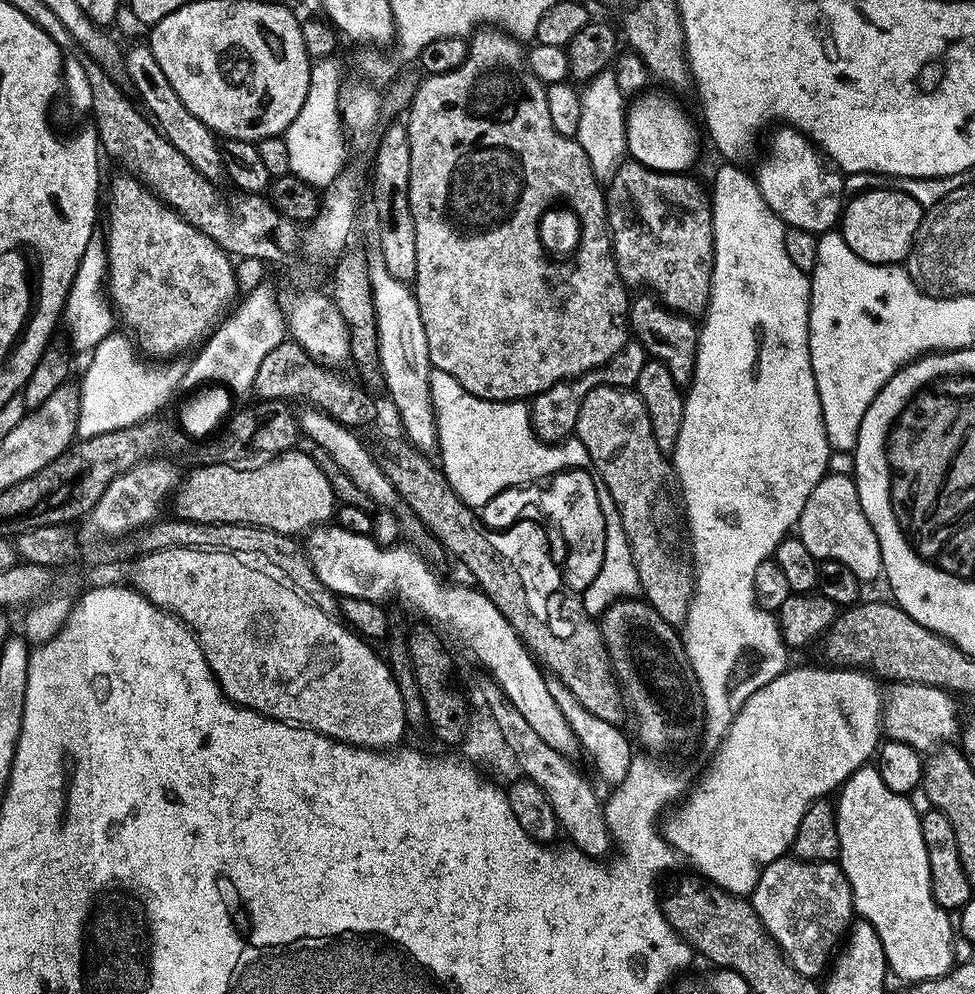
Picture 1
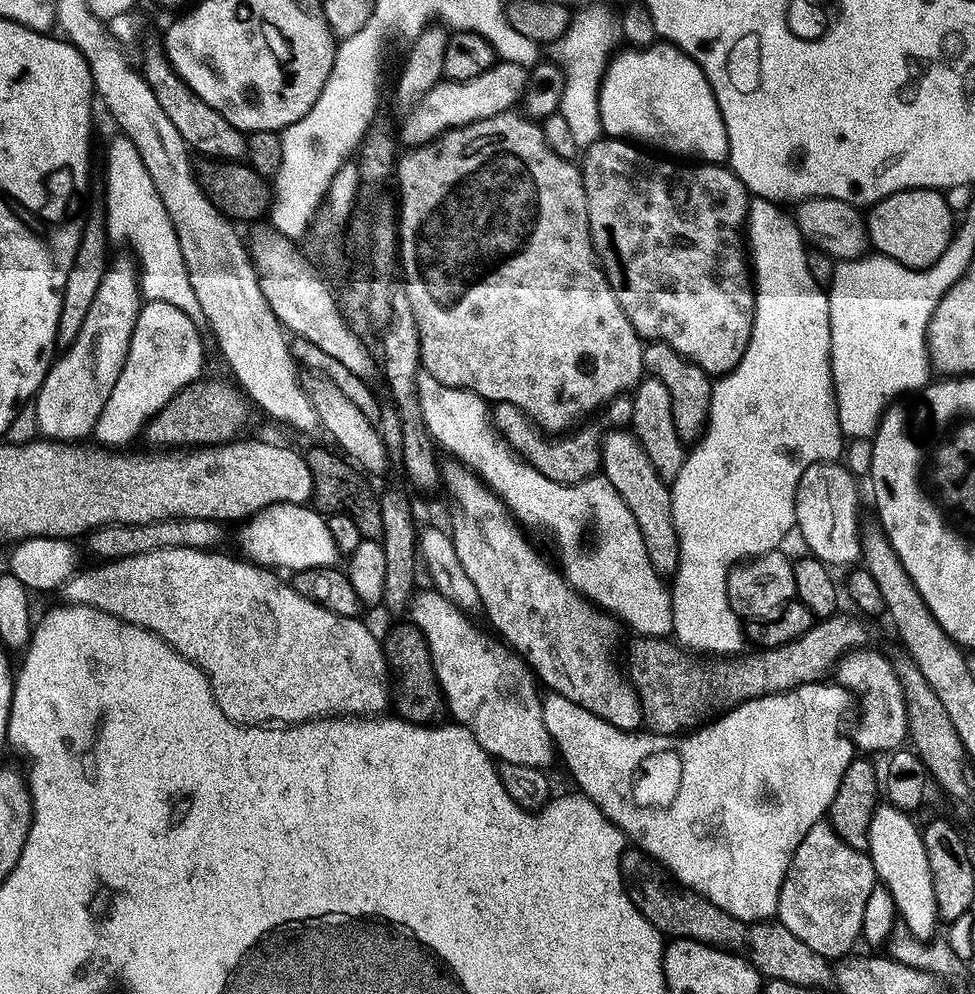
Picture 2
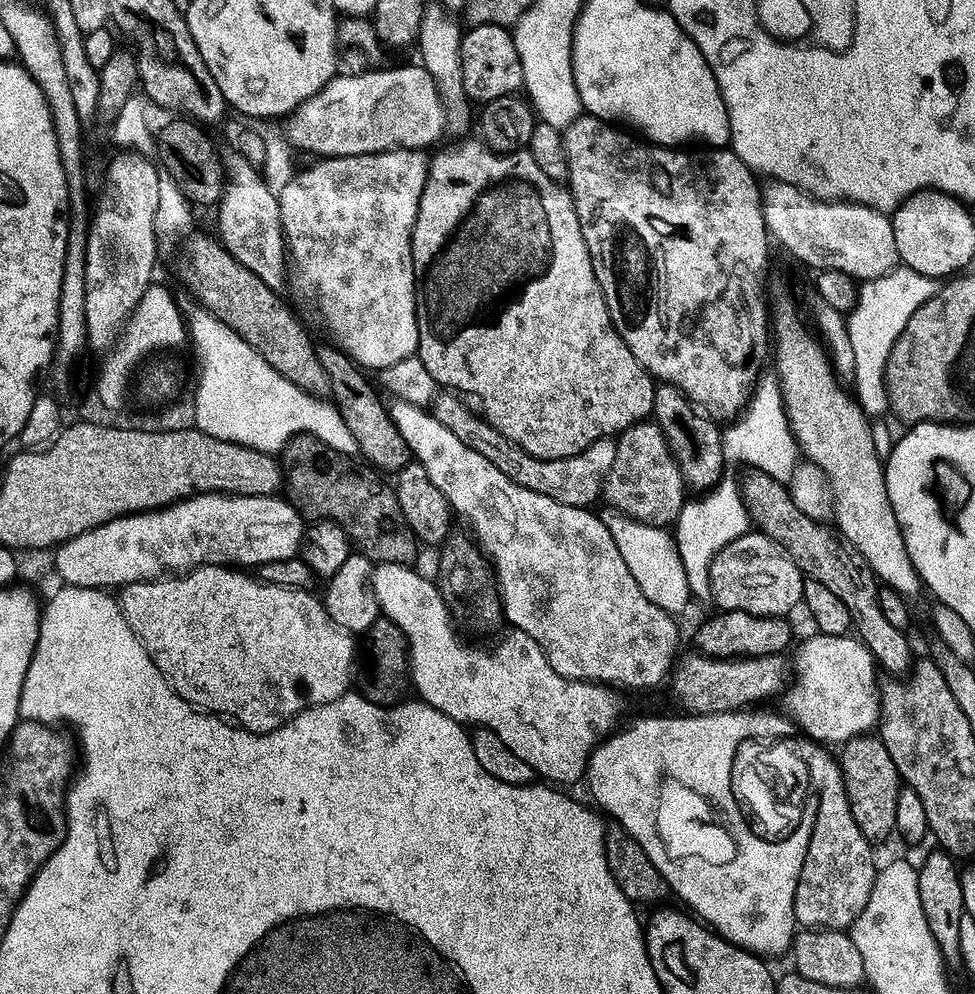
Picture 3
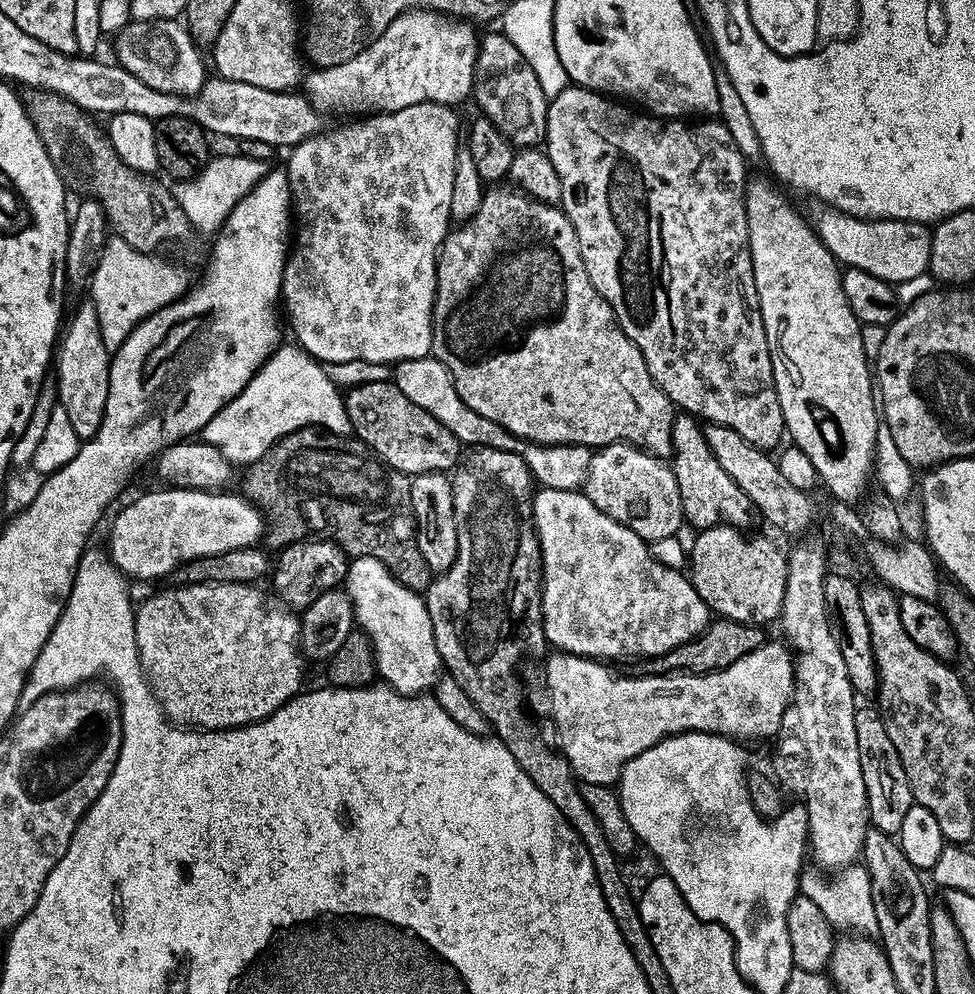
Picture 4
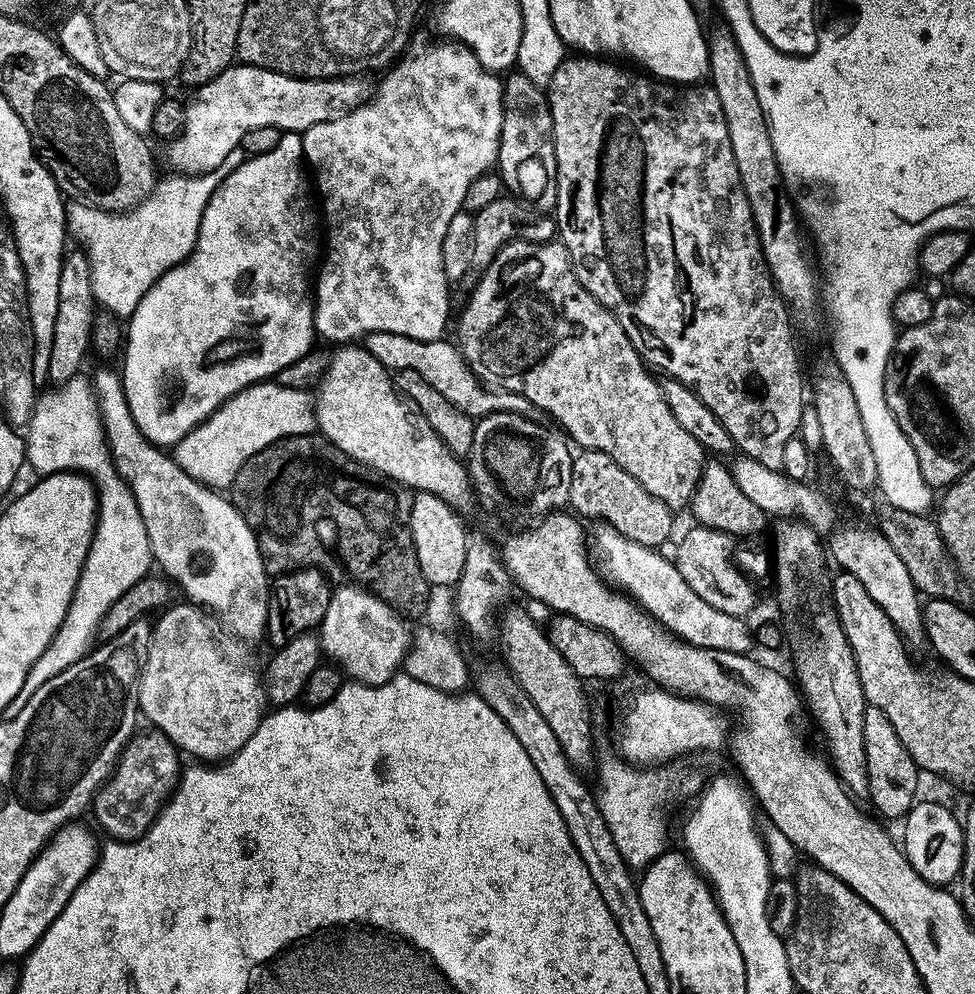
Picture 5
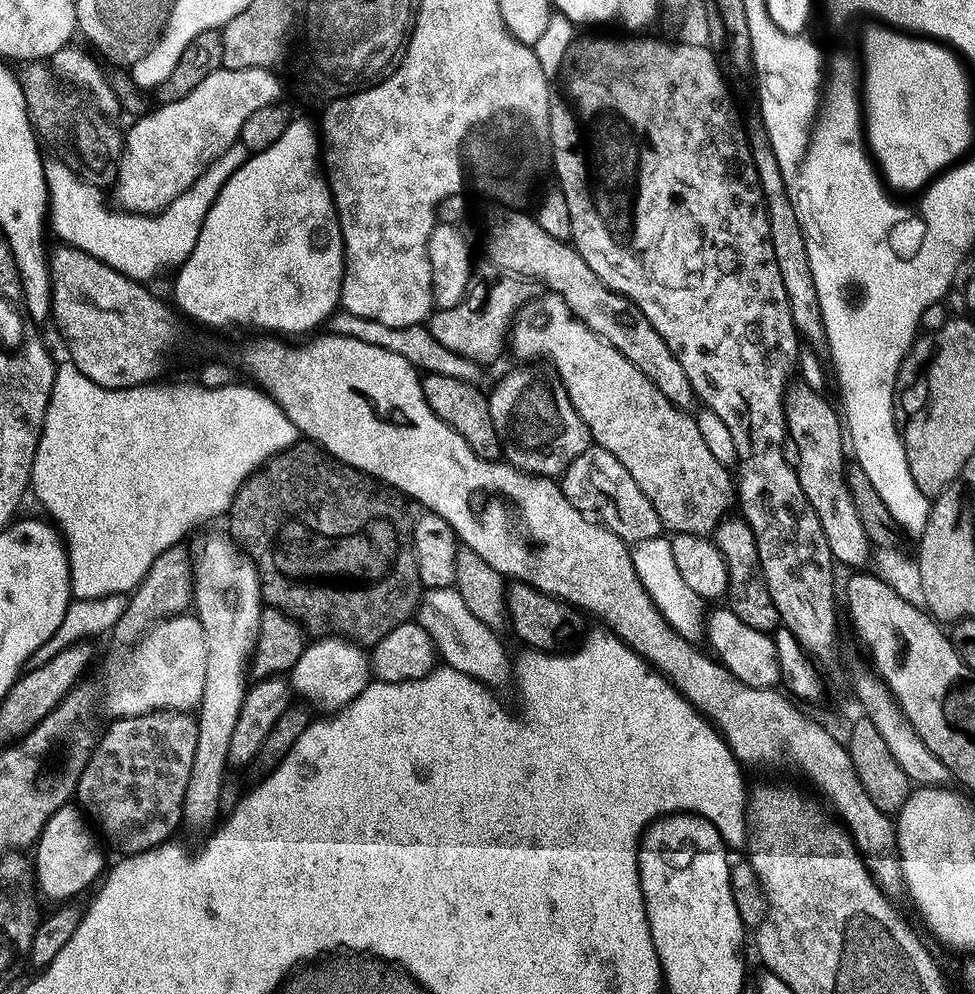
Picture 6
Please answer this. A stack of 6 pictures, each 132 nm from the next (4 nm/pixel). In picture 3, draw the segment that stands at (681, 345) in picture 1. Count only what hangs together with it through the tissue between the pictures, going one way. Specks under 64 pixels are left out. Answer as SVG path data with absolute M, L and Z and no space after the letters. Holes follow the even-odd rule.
M656 384L656 393L652 403L654 422L664 431L672 453L678 462L685 485L689 489L711 490L720 483L725 475L724 437L722 428L707 412L696 407L696 403L685 392L673 384ZM724 472L724 473L723 473Z

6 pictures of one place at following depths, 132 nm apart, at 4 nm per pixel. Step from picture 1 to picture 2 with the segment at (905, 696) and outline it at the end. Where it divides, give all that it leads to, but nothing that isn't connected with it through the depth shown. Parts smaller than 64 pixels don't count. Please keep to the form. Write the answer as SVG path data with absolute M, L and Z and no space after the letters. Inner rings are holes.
M857 650L848 653L842 657L839 664L834 669L835 683L841 688L845 688L849 694L856 692L864 692L864 717L860 720L860 725L854 731L854 744L857 749L860 748L861 753L872 754L868 752L884 752L891 753L893 750L901 747L900 743L905 743L908 734L908 719L906 718L906 706L904 705L904 695L902 694L902 686L898 682L898 674L894 674L894 666L891 659L880 652L868 652L869 650Z

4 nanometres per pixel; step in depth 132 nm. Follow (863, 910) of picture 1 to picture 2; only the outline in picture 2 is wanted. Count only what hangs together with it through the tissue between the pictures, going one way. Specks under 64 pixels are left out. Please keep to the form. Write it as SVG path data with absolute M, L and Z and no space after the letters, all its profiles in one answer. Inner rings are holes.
M884 802L870 818L870 830L868 831L868 857L876 871L876 879L888 888L894 902L899 919L903 927L912 936L928 938L938 925L936 903L934 902L934 886L930 878L930 866L925 862L926 850L923 843L903 844L900 841L900 827L912 832L918 828L917 821L909 813L900 808L893 808L891 804ZM880 836L885 836L889 844L880 844Z

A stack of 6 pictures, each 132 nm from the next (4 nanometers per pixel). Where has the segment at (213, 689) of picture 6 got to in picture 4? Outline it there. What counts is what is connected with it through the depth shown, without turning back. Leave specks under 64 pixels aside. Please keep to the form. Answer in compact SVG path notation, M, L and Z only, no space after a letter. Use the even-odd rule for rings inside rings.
M84 302L80 313L69 324L67 321L66 331L58 346L60 366L56 372L54 370L59 385L59 403L66 410L74 430L82 438L95 436L104 420L110 382L110 348L108 352L104 344L107 344L106 338L100 332L100 323L94 306L90 302ZM67 328L68 333L66 333Z

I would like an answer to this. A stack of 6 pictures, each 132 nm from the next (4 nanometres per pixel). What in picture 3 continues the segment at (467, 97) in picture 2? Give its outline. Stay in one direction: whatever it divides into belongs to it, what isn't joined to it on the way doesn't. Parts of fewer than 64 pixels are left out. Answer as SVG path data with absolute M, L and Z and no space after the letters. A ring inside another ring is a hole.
M421 64L370 70L358 74L338 74L316 95L312 95L292 113L294 123L286 132L288 142L297 150L323 157L354 157L358 154L386 152L394 148L419 148L434 143L445 133L447 112L436 83Z

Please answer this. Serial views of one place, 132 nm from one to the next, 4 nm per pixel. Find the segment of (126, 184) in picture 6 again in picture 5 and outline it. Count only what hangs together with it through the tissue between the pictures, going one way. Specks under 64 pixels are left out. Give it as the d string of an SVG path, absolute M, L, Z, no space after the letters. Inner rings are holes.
M233 63L218 78L203 85L199 89L200 97L184 110L184 129L167 141L168 164L176 174L199 174L202 172L214 172L219 169L221 163L230 154L230 150L240 147L240 140L250 130L258 130L258 126L274 126L281 133L304 133L310 126L318 122L333 120L335 116L341 116L343 112L349 112L359 104L365 103L370 96L367 79L360 76L349 76L338 80L299 80L293 76L287 76L281 72L271 72L265 68L256 68L253 64Z

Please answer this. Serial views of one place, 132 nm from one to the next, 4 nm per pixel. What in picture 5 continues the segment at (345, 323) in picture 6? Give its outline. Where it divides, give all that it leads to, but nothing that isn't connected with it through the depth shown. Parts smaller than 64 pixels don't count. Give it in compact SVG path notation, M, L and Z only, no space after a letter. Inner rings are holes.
M371 332L369 336L363 337L362 344L370 354L374 354L374 358L382 362L384 368L393 373L414 370L417 374L422 374L422 378L426 378L426 382L430 382L430 386L434 386L434 390L438 390L442 398L454 402L454 406L458 406L473 418L491 416L498 412L515 412L523 419L531 421L539 419L539 409L525 396L503 390L493 390L481 384L480 377L470 370L459 347L451 339L419 340L418 338L406 338L406 334Z

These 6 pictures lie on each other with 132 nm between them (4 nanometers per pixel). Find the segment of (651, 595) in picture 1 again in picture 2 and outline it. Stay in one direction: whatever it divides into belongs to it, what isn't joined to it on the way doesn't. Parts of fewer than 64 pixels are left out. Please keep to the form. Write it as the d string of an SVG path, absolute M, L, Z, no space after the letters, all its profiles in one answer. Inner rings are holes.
M631 430L605 431L600 445L600 466L602 475L622 494L622 502L634 514L634 522L638 522L638 530L642 530L642 542L646 542L646 554L650 554L650 562L654 570L668 578L680 565L680 547L678 534L674 526L672 513L672 493L669 485L660 477L658 470L650 462L646 450L638 442L635 432Z

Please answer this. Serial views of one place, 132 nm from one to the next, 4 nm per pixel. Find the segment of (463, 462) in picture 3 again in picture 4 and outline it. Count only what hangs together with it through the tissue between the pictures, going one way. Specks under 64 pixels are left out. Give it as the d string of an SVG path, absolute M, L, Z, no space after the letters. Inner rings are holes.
M540 490L536 496L536 501L532 504L532 512L536 515L536 536L540 539L540 560L544 563L544 580L542 576L542 591L540 594L540 610L542 613L542 625L544 624L544 636L553 644L553 649L560 652L570 652L574 656L586 656L589 658L599 658L604 662L612 662L612 659L624 656L636 656L635 658L647 658L649 656L661 656L670 650L674 650L683 644L689 644L696 639L710 623L710 609L706 601L700 597L698 590L694 590L691 579L680 572L675 572L672 568L667 568L660 560L652 557L649 545L634 530L614 522L590 498L585 496L583 491L573 490L562 492L558 490Z

